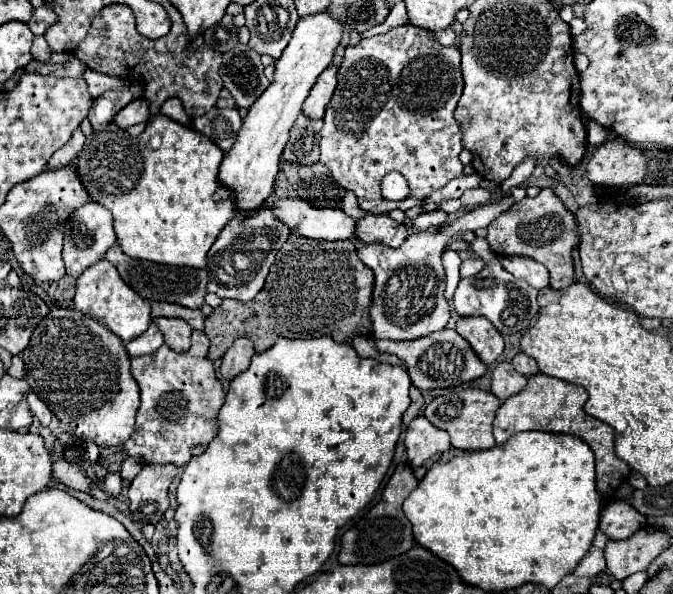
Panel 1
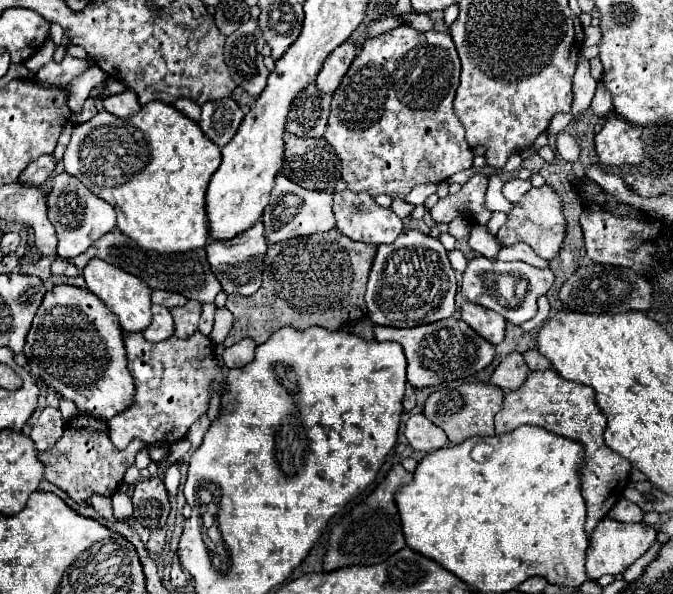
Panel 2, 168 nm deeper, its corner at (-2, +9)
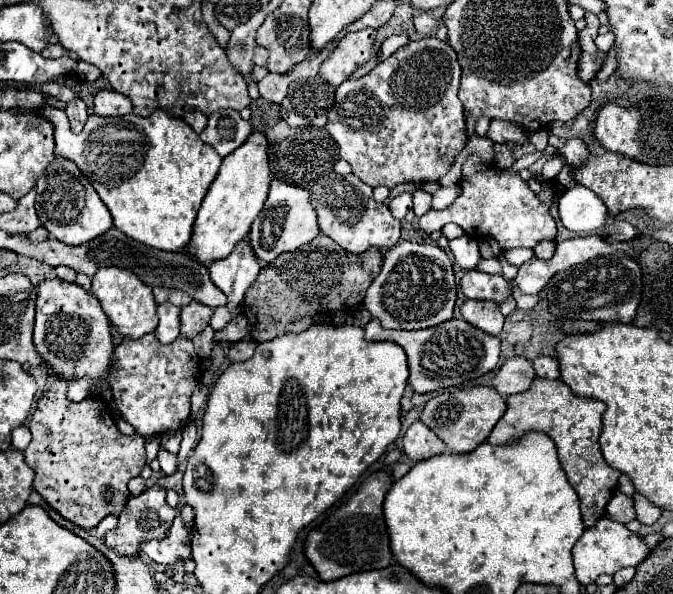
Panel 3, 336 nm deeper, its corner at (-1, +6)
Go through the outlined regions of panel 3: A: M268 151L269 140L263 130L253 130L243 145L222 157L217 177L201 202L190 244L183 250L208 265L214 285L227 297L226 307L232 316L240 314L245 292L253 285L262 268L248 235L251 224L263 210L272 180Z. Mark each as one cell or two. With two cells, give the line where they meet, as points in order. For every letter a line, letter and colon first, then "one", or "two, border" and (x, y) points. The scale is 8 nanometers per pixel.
A: two, border (247, 238), (243, 238), (228, 255), (207, 264)

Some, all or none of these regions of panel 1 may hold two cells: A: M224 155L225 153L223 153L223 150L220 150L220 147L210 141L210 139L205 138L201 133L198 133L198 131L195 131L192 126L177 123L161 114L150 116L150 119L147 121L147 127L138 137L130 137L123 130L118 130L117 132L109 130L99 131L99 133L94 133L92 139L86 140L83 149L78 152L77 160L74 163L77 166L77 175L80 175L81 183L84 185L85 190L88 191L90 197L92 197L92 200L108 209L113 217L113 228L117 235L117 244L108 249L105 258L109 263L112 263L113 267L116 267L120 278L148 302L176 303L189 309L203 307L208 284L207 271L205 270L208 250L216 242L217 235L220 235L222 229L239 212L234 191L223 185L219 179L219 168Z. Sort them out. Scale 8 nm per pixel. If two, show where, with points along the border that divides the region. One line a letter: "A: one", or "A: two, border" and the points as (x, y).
A: two, border (117, 244), (127, 254), (145, 261), (149, 260), (167, 265), (191, 266), (204, 269)

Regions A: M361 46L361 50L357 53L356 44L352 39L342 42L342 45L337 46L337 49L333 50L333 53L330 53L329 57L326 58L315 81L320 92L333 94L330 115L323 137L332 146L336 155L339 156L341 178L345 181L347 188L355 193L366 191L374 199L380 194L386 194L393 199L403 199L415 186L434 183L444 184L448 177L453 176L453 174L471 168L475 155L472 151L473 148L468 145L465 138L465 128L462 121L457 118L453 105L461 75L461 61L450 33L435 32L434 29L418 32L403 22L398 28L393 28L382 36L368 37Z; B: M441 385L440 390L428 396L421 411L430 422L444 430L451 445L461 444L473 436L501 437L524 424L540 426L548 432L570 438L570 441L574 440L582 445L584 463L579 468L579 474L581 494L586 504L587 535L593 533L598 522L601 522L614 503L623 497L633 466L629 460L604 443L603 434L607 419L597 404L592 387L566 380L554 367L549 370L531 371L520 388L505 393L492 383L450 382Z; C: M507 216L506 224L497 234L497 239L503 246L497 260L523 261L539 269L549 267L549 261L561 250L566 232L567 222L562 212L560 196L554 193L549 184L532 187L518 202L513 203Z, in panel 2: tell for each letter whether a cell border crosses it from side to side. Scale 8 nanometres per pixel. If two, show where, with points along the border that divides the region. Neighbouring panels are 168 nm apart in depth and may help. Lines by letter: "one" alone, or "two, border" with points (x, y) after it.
A: two, border (357, 53), (345, 73), (333, 93)
B: two, border (505, 393), (503, 395), (502, 407), (495, 414), (493, 420), (495, 434)
C: two, border (503, 247), (524, 242), (548, 261)

